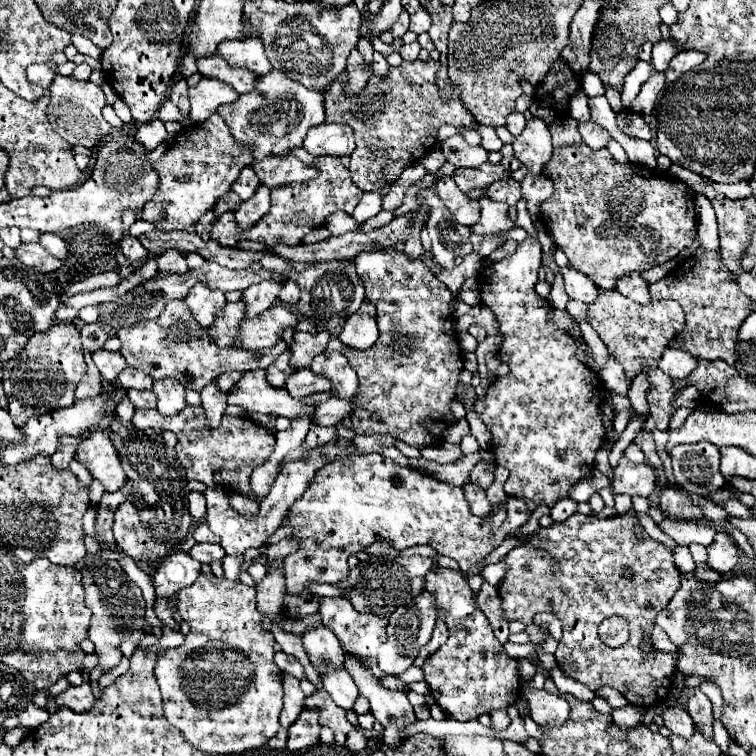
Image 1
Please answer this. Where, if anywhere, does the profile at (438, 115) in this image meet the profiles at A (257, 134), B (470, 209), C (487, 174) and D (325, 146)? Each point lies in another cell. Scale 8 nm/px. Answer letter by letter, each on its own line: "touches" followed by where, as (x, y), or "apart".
A: touches (324, 106)
B: apart
C: apart
D: touches (352, 132)

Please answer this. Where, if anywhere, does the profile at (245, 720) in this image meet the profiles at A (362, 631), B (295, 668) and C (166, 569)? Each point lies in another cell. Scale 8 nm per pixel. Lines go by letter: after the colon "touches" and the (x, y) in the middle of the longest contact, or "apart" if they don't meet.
A: apart
B: touches (275, 663)
C: touches (188, 585)

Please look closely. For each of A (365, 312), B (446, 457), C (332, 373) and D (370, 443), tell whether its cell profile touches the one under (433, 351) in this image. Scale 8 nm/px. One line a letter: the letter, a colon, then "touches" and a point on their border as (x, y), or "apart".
A: touches (377, 327)
B: touches (431, 443)
C: touches (355, 372)
D: touches (377, 433)

